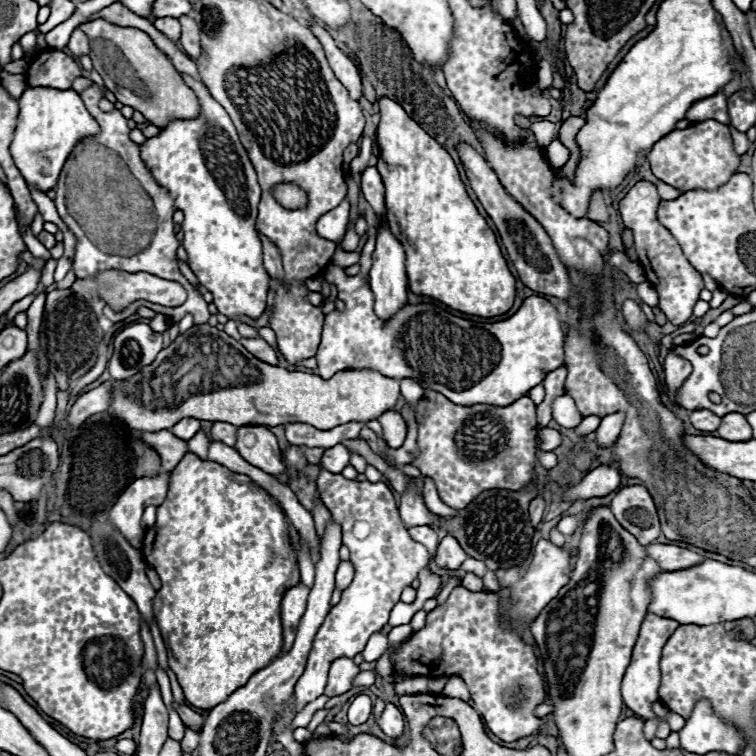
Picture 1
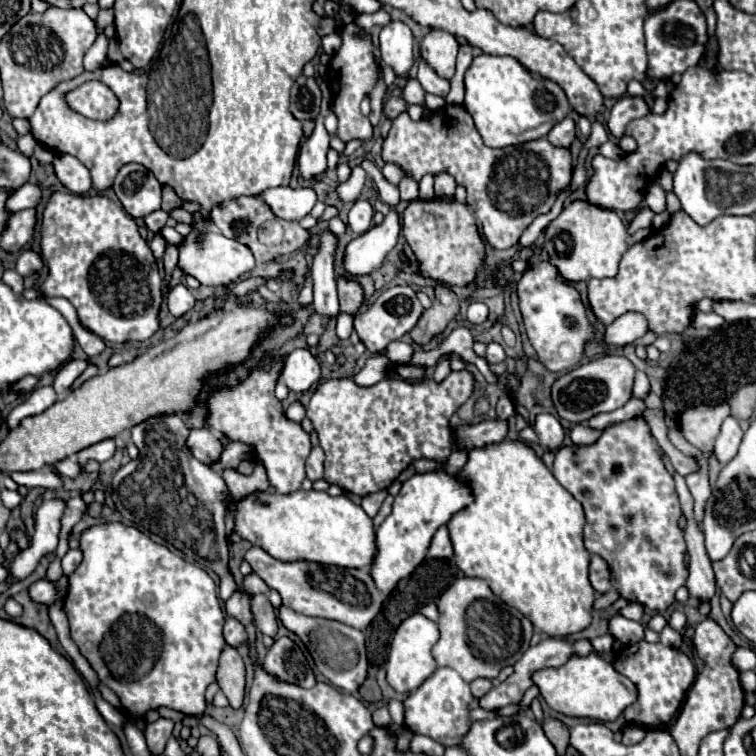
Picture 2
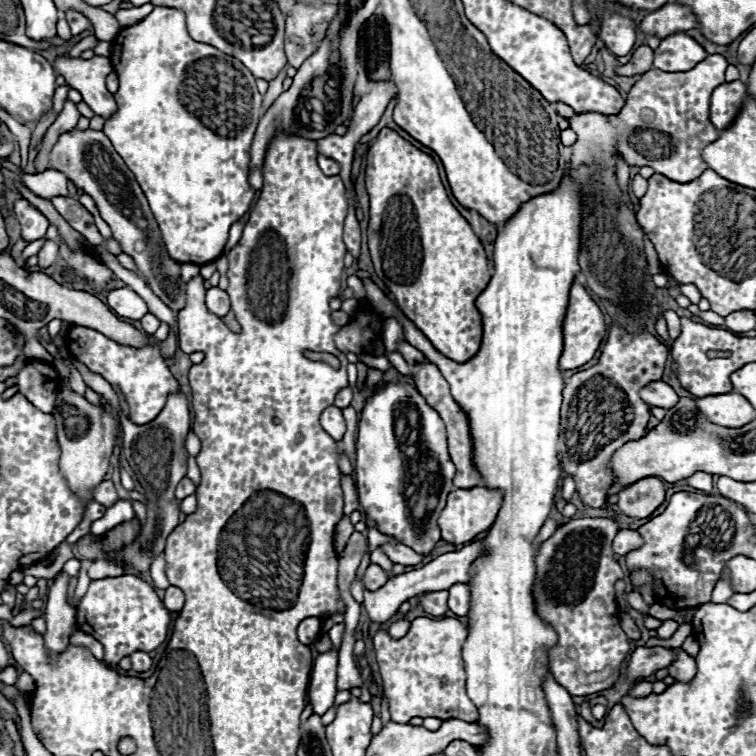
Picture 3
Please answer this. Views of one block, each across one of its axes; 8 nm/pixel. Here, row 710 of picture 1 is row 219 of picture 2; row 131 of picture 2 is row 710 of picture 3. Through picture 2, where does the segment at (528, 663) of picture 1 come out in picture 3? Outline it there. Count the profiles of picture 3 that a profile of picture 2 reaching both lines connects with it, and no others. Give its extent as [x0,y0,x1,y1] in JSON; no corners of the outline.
[374,618,478,724]

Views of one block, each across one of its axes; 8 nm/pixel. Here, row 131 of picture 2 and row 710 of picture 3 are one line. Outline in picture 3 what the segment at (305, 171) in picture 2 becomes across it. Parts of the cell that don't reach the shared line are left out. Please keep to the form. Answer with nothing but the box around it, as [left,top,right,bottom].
[308,648,338,716]

